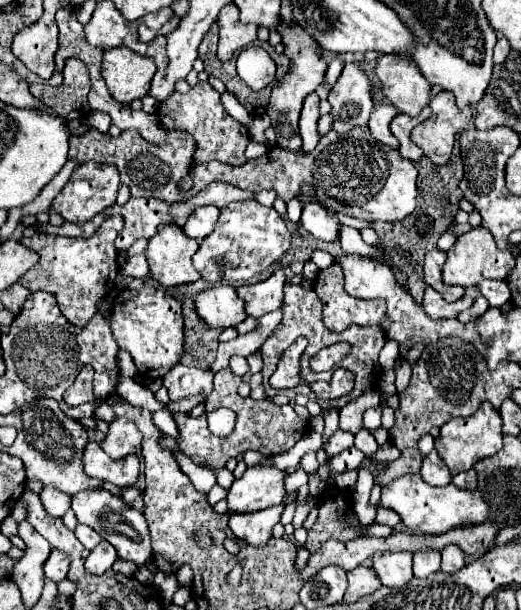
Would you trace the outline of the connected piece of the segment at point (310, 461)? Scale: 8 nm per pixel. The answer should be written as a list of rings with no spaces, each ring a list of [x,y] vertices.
[[[311,451],[311,453],[305,453],[305,455],[301,457],[301,461],[299,461],[299,467],[301,467],[305,473],[313,475],[313,473],[317,471],[317,467],[319,467],[315,453],[313,453],[313,451]]]

